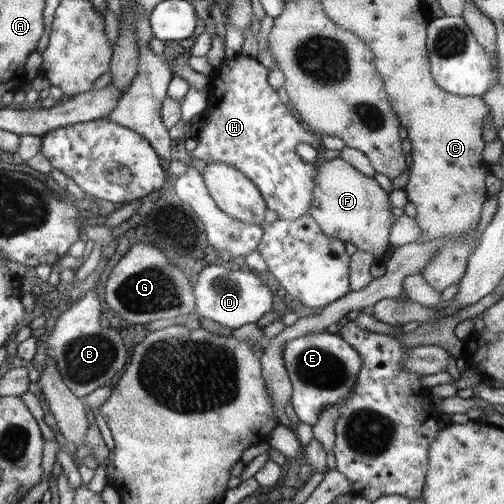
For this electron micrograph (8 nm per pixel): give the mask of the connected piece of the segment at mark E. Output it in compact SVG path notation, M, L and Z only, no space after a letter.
M327 330L309 332L287 340L281 358L292 386L290 402L293 410L300 422L311 427L319 419L322 409L342 399L355 386L357 372L361 368L359 353L339 334Z

